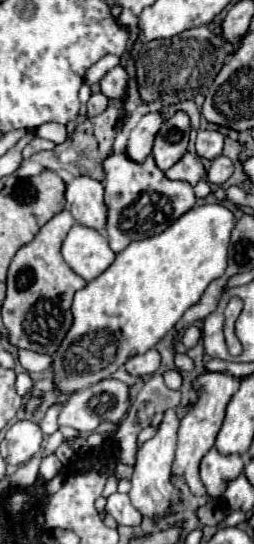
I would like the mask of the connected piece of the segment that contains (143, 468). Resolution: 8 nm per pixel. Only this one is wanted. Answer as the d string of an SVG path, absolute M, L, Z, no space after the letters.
M166 410L164 412L164 420L158 426L158 432L144 442L138 448L138 456L136 456L136 466L132 472L132 488L128 492L132 504L144 514L144 516L160 516L160 514L168 514L170 512L170 502L178 500L180 492L172 486L170 482L170 470L172 470L172 462L174 462L174 452L176 452L176 432L178 432L178 416L176 410Z

